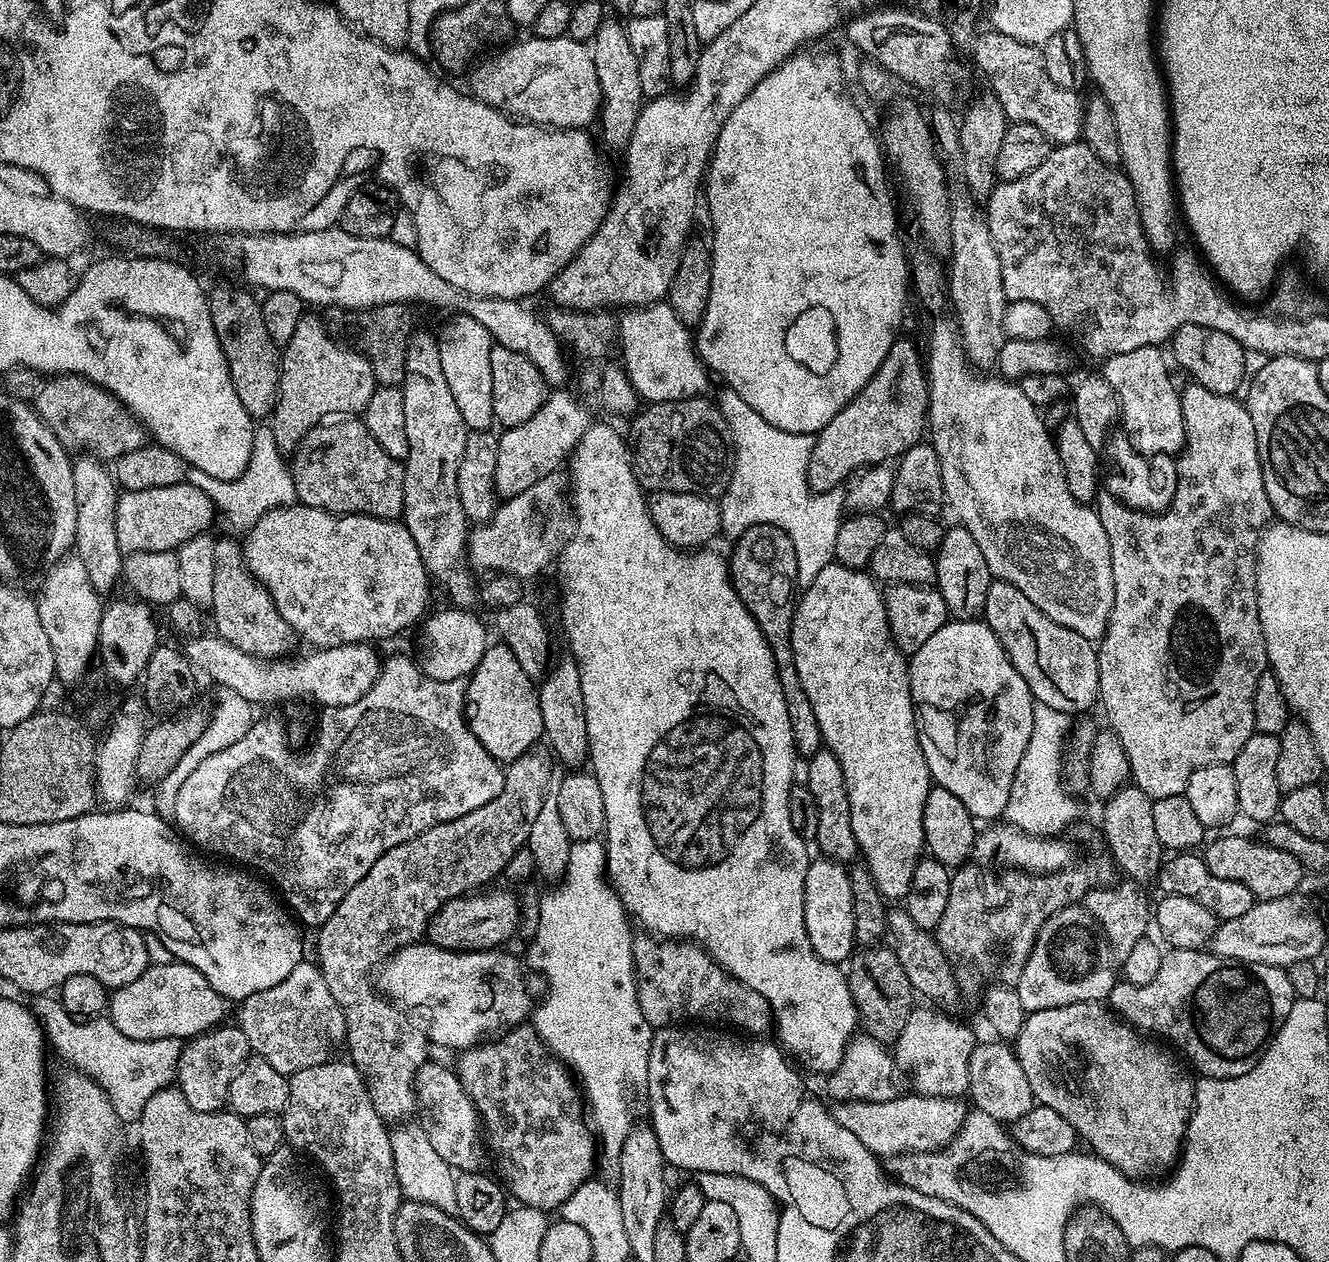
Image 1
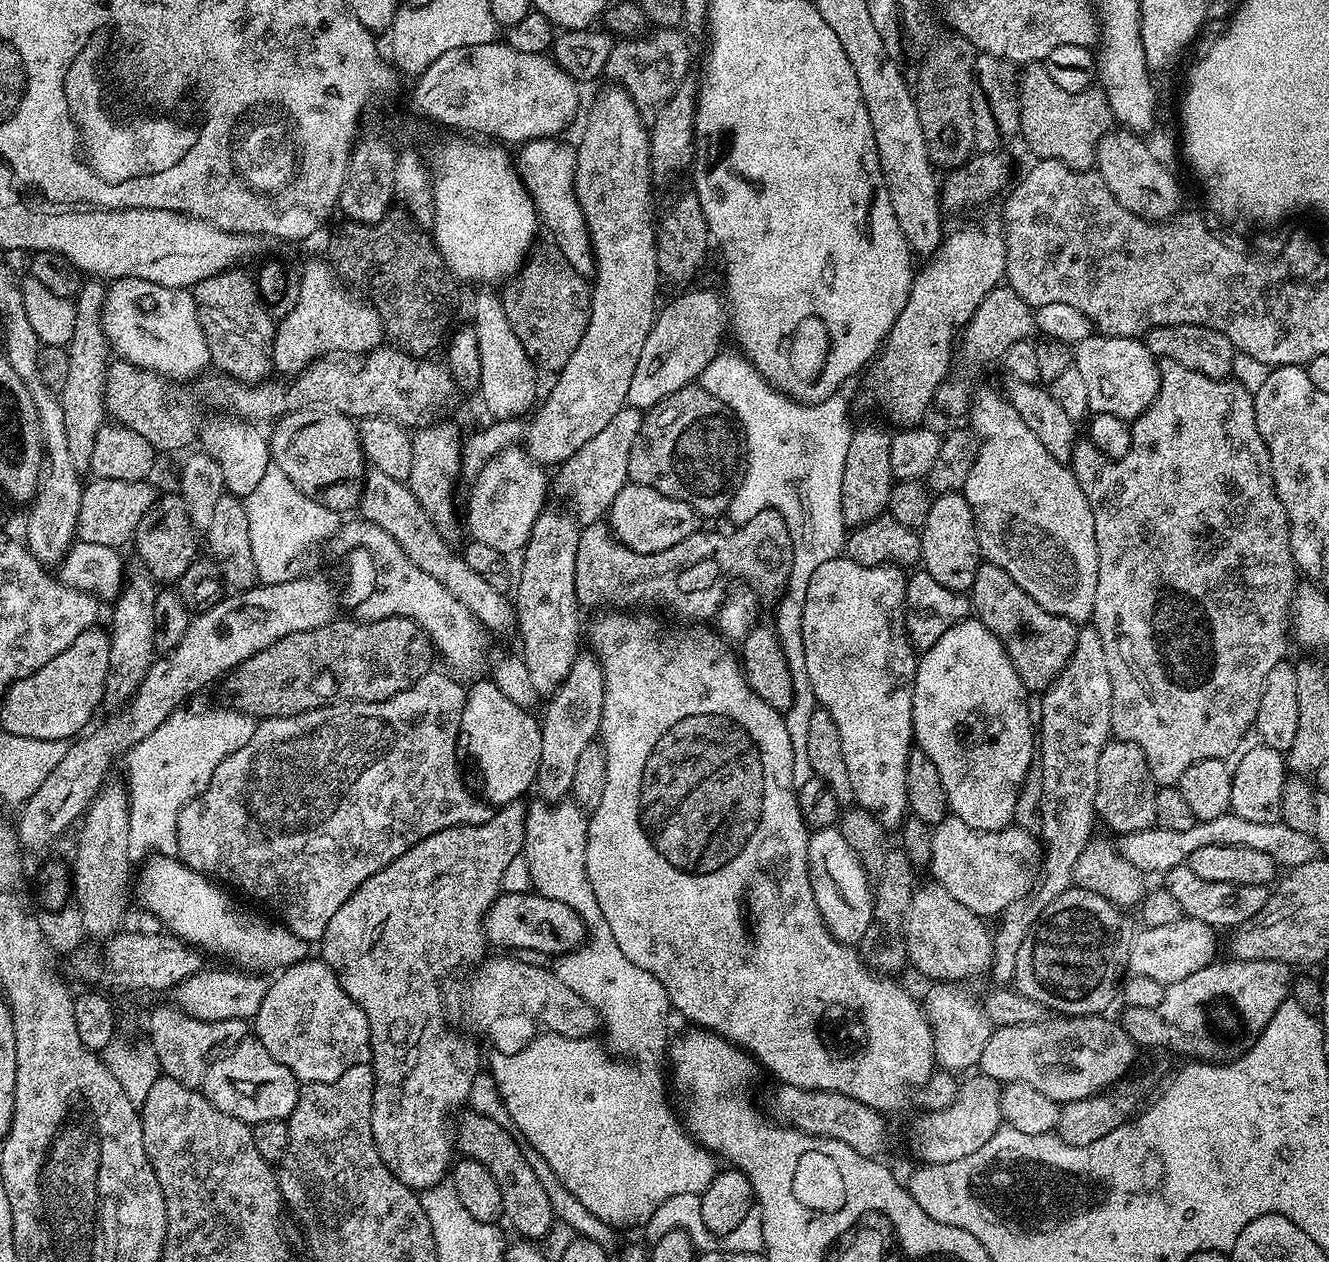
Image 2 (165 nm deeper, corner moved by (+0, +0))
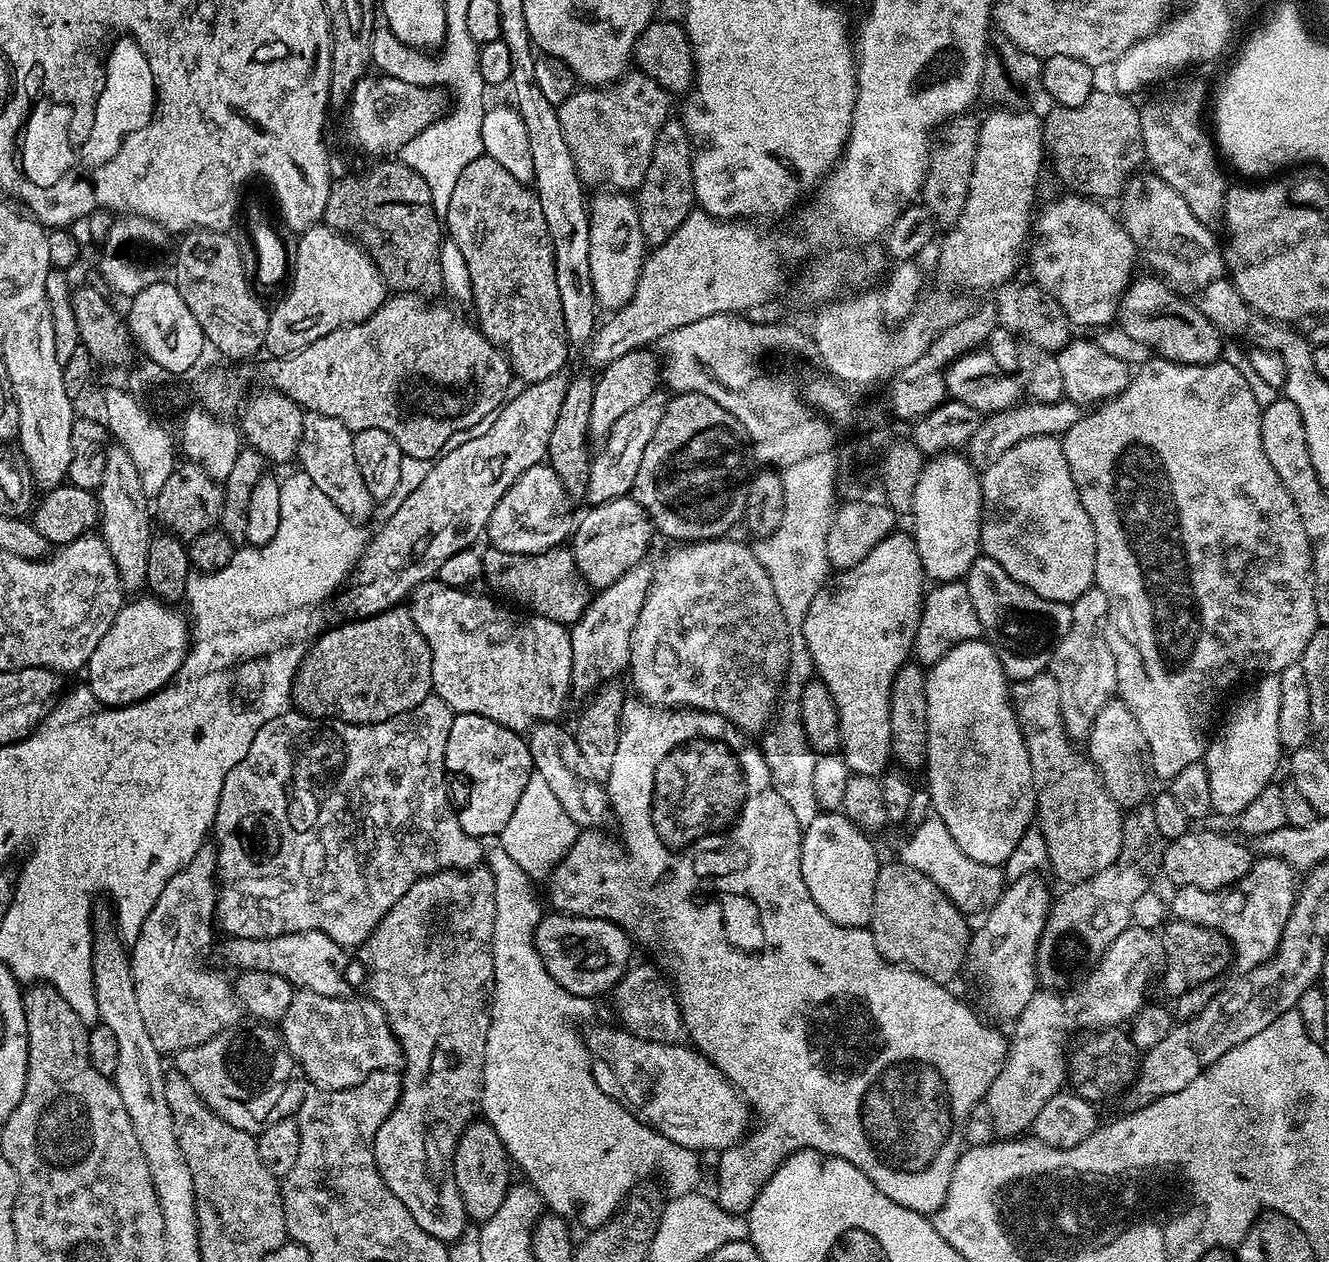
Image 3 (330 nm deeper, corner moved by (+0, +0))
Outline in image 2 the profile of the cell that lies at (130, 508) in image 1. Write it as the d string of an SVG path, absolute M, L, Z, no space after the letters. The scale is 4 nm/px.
M92 478L89 481L83 485L82 506L78 506L76 540L123 549L123 544L135 537L142 518L156 503L158 492L151 488L148 480L126 482L118 478Z

